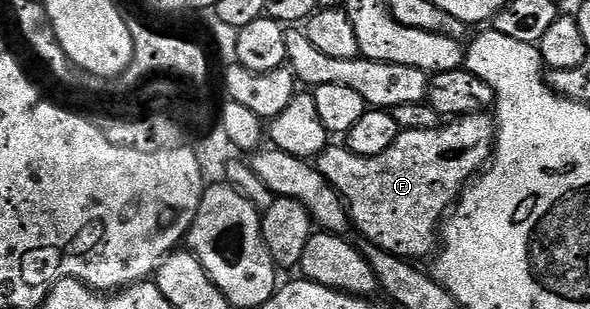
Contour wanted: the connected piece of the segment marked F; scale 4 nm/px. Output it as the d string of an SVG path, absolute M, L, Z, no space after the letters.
M486 113L460 115L443 122L436 129L402 131L396 141L392 141L392 145L384 149L384 153L371 159L360 159L357 155L351 155L349 147L345 145L330 145L318 156L316 166L342 196L353 226L356 231L358 227L359 233L367 239L367 244L402 259L422 261L418 259L435 254L440 243L440 224L444 216L457 204L464 188L475 178L484 161L491 158L496 142L496 123L488 116L490 115Z

